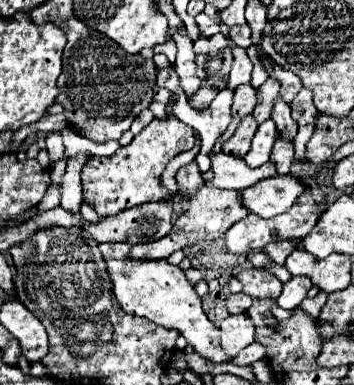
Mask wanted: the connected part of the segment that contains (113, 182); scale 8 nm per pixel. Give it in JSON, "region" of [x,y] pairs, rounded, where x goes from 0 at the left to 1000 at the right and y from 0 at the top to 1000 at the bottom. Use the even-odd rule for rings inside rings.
{"region":[[[477,291],[472,312],[432,312],[415,322],[398,348],[376,358],[364,379],[342,379],[319,405],[257,405],[234,431],[234,519],[268,551],[297,561],[325,561],[353,540],[376,540],[410,525],[449,525],[483,519],[483,504],[455,483],[455,447],[466,442],[472,421],[500,400],[540,390],[551,379],[551,353],[534,327],[506,317],[489,291]]]}

